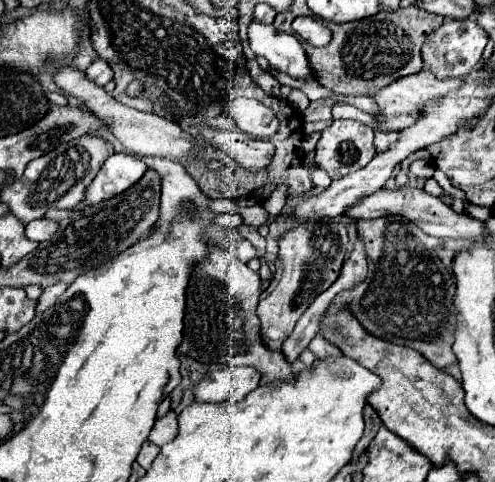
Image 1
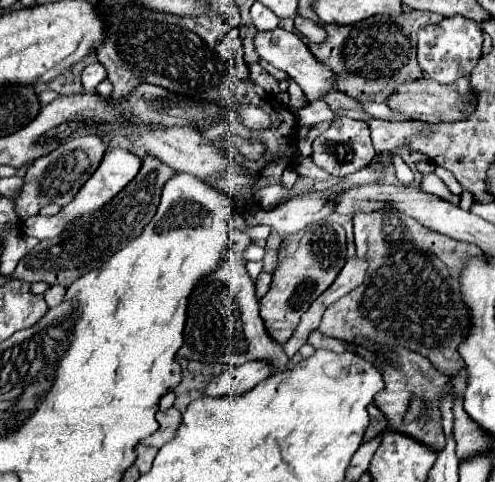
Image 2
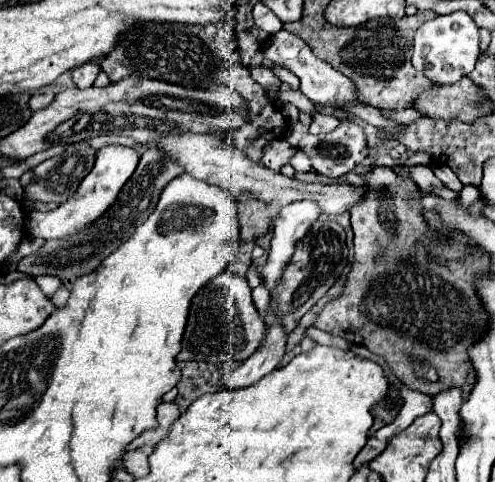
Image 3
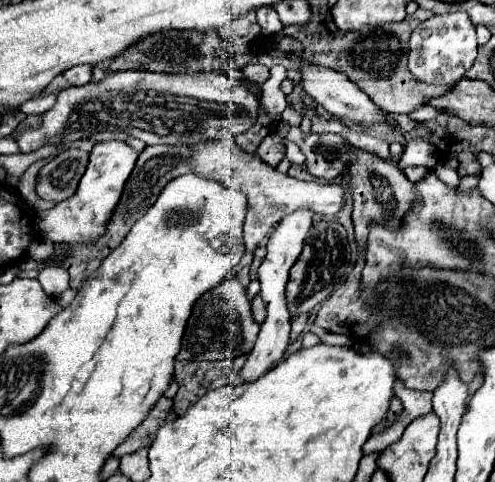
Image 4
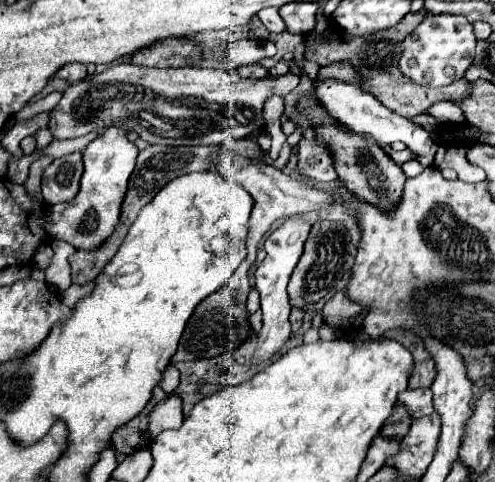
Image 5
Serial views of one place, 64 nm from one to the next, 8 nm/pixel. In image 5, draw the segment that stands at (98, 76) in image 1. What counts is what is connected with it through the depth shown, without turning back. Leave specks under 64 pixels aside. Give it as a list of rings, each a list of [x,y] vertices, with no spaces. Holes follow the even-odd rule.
[[[66,64],[64,68],[60,68],[60,72],[56,74],[56,78],[62,78],[62,80],[72,80],[72,82],[78,82],[78,80],[84,80],[88,76],[88,70],[84,64]]]

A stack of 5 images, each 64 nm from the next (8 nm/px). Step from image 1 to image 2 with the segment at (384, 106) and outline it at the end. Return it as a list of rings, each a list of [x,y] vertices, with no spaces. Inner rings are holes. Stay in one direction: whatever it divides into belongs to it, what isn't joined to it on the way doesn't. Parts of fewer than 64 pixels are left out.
[[[420,78],[412,82],[400,84],[386,100],[386,106],[390,110],[402,114],[404,120],[418,120],[418,122],[432,122],[432,120],[444,120],[444,122],[456,122],[462,120],[466,114],[474,110],[474,106],[468,112],[452,112],[452,104],[458,104],[460,100],[466,100],[470,96],[470,80],[460,78],[454,84],[438,84],[430,78]]]

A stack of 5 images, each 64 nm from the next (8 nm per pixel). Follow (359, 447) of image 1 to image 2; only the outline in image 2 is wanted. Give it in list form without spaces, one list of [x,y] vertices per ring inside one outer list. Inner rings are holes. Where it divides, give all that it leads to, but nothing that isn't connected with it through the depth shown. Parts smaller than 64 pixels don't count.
[[[370,404],[370,406],[368,406],[368,416],[370,416],[370,424],[368,424],[366,432],[364,432],[364,442],[368,442],[368,440],[376,438],[376,436],[378,436],[378,434],[388,426],[388,422],[386,422],[384,414],[382,414],[374,404]]]

